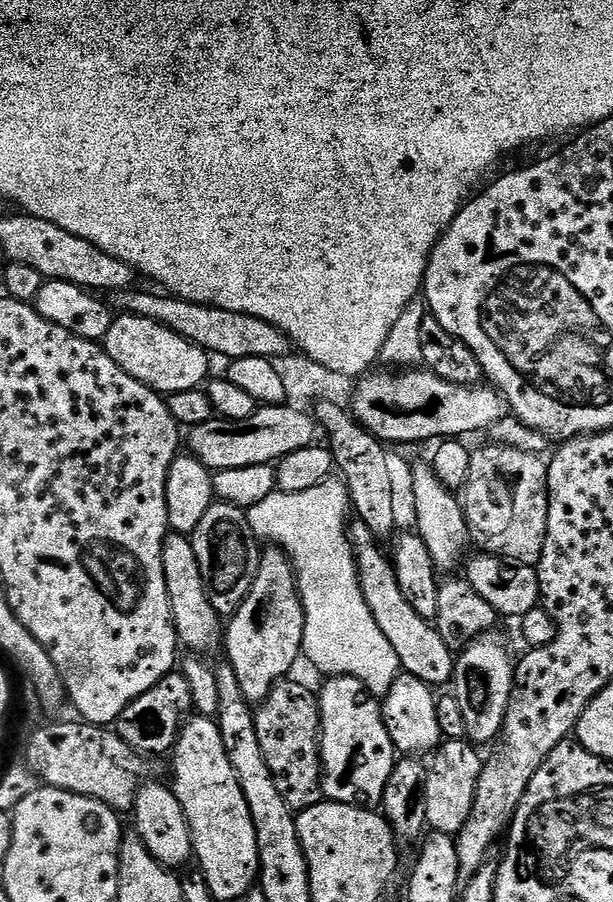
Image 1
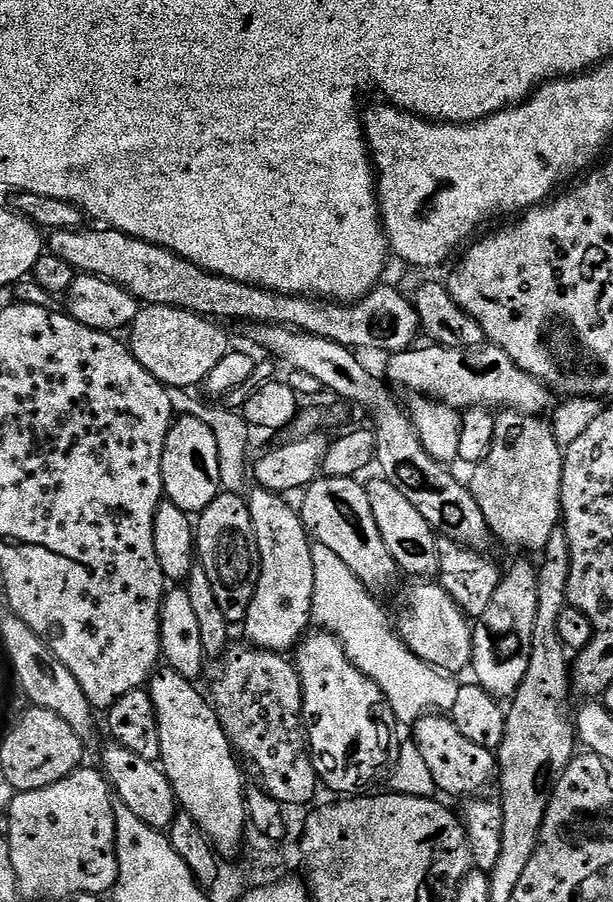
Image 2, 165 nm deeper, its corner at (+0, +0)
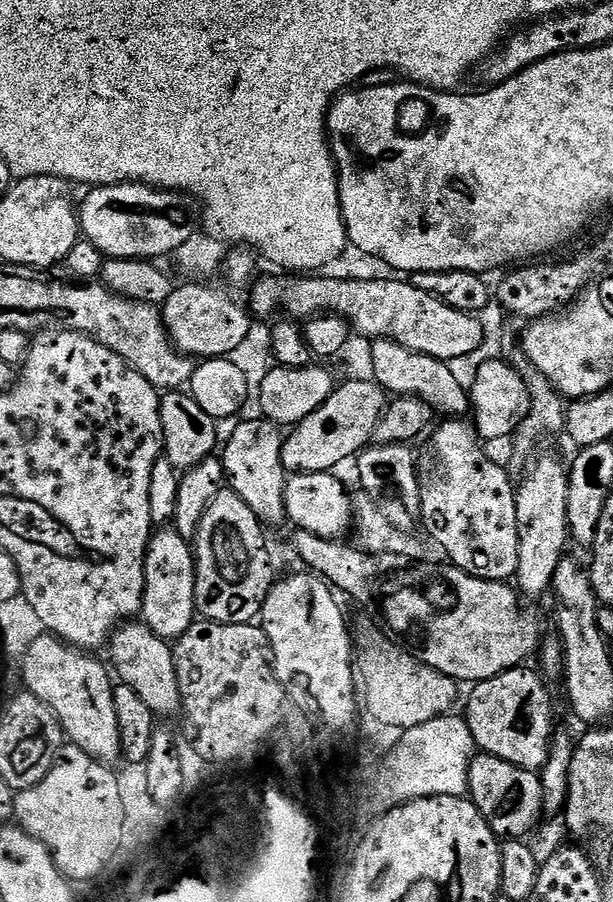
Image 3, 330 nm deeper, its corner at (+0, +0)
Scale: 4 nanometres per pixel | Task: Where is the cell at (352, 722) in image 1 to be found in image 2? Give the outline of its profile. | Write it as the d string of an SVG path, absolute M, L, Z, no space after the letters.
M314 632L305 635L294 652L296 671L300 673L300 685L304 691L304 731L308 749L312 752L314 770L323 787L325 784L340 792L336 794L356 794L371 789L368 787L375 780L384 780L396 763L402 743L401 737L396 737L398 721L380 687L349 662L343 644L330 632Z

